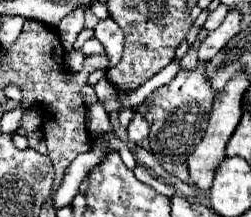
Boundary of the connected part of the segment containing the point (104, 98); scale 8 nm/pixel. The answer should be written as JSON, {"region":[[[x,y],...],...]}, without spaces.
{"region":[[[103,78],[103,80],[99,80],[97,84],[95,84],[95,92],[97,92],[97,96],[99,96],[99,100],[103,102],[103,106],[105,106],[105,110],[111,114],[111,112],[119,112],[121,110],[121,104],[117,102],[117,94],[115,94],[115,90],[113,90],[113,86],[109,86],[107,84],[107,80]]]}

